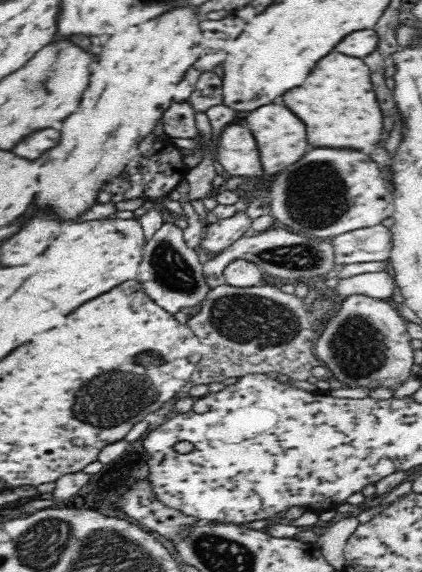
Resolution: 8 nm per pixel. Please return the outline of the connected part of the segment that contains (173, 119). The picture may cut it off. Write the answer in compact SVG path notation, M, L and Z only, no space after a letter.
M173 100L162 118L164 132L169 138L192 138L198 135L195 111L188 101Z

